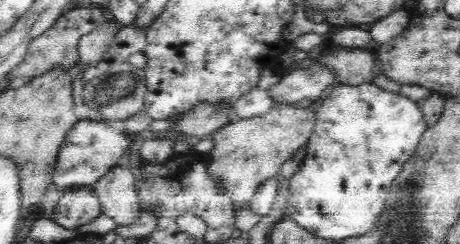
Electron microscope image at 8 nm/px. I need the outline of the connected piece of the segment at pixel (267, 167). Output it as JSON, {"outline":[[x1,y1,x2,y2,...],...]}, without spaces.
{"outline":[[285,103,271,106,261,116,241,118,225,125,220,132,213,133,215,150,211,150,212,172,219,175,228,186,237,210,248,206,255,194,256,186,271,173,280,170,298,148,307,145,316,124,313,106,297,106]]}

